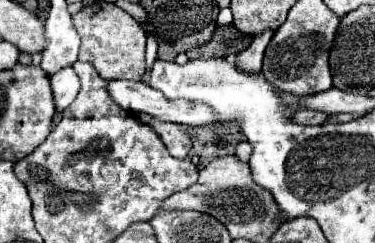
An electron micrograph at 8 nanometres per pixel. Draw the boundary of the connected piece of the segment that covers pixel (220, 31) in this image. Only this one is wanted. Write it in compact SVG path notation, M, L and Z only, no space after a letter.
M224 25L214 31L210 43L206 43L204 47L190 49L186 55L190 61L198 59L198 57L228 57L228 55L236 55L242 49L246 49L246 45L250 45L250 41L252 41L252 37L240 33L234 25Z

